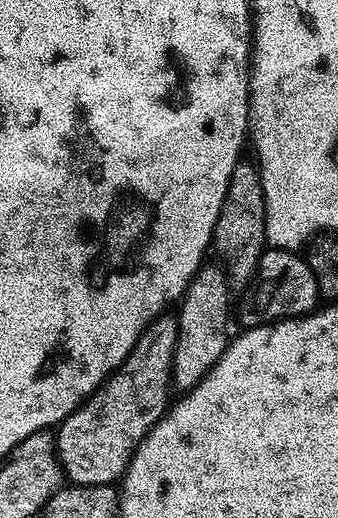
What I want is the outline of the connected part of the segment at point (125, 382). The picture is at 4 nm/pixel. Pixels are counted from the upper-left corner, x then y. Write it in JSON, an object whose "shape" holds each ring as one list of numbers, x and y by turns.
{"shape":[[159,316,138,338,134,350,116,371,101,384,89,400,74,410,55,429,56,456,63,475,73,485,111,484,123,477,124,471,149,430,164,416,169,407,168,392,172,380,172,359,178,338,177,317]]}

